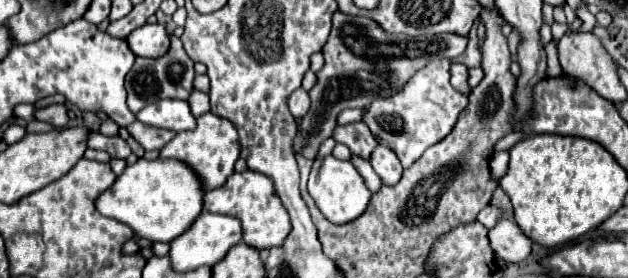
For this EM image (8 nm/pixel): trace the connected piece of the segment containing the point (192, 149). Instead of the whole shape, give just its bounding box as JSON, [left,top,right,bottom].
[160,112,240,190]

